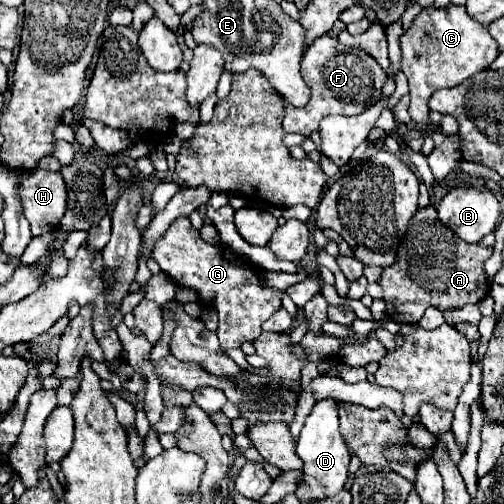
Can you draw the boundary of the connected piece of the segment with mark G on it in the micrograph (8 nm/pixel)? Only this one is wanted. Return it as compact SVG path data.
M189 217L173 221L165 237L155 243L153 257L165 275L169 275L177 285L197 291L201 305L217 311L219 327L215 333L221 343L221 353L237 349L245 341L255 341L263 333L263 321L281 309L281 291L265 285L259 271L229 251L229 247L221 243L205 243L199 237L199 231L191 225Z

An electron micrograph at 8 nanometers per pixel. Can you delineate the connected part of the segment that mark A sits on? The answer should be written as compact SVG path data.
M433 205L419 209L409 221L395 263L385 267L379 279L385 293L387 317L397 323L419 323L425 309L431 305L441 311L453 311L467 303L479 303L489 293L483 263L491 253L493 251L487 247L459 241L451 229L439 223Z

